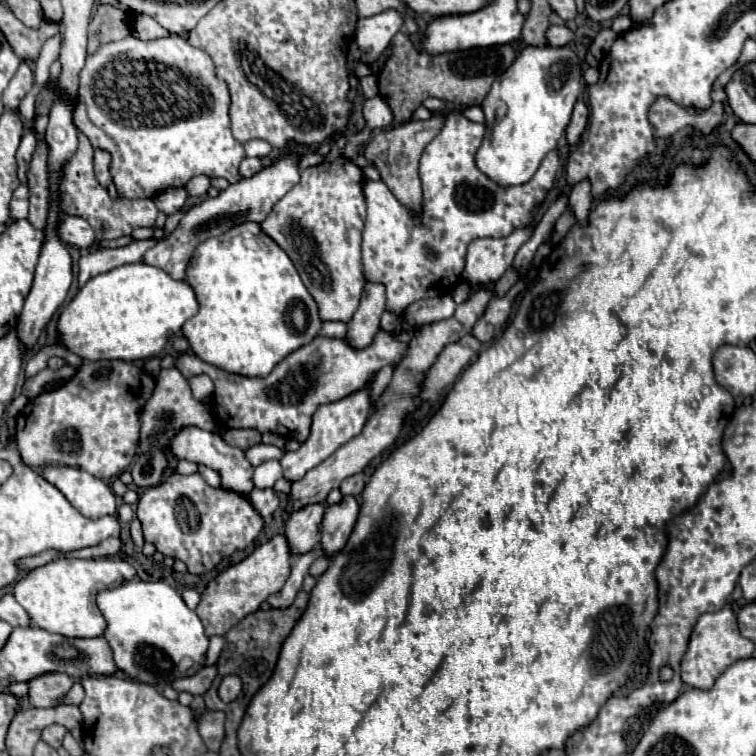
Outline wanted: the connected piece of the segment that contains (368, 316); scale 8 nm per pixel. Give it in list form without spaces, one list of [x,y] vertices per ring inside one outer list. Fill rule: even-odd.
[[[366,281],[360,307],[348,321],[346,339],[354,347],[366,347],[372,343],[374,335],[380,331],[380,315],[386,309],[386,289],[382,283]]]

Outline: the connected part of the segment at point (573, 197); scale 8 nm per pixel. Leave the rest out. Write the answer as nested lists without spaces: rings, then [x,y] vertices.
[[[582,179],[580,183],[576,183],[570,191],[570,203],[568,203],[578,219],[578,223],[588,223],[588,213],[590,213],[590,205],[592,205],[592,193],[590,193],[590,183],[588,179]]]

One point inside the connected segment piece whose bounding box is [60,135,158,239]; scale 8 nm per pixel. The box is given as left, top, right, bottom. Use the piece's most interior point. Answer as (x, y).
(82, 195)

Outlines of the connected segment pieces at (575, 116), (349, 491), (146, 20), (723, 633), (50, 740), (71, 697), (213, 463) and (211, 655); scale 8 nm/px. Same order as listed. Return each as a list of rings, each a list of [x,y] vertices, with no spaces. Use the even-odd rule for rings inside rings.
[[[578,101],[574,111],[572,111],[572,119],[570,119],[568,127],[566,127],[568,145],[576,145],[580,141],[580,135],[584,133],[586,123],[588,123],[588,109],[586,109],[584,101]]]
[[[360,471],[360,473],[344,479],[342,485],[340,485],[340,491],[342,491],[342,495],[360,495],[362,489],[364,489],[364,483],[366,483],[364,471]]]
[[[126,11],[128,15],[128,23],[130,23],[130,29],[134,35],[138,35],[140,39],[156,39],[156,37],[166,37],[170,35],[160,23],[156,23],[150,15],[144,15],[144,13],[132,13],[132,11]]]
[[[726,603],[720,611],[716,613],[704,613],[690,637],[686,655],[682,659],[682,681],[690,687],[696,689],[710,689],[714,685],[714,681],[738,659],[746,659],[752,657],[754,651],[754,641],[744,639],[738,631],[738,623],[736,623],[736,615],[732,611],[732,605]]]
[[[50,725],[42,731],[42,741],[46,741],[50,747],[62,747],[62,737],[64,737],[66,729],[62,725]]]
[[[76,681],[76,683],[72,685],[72,689],[68,691],[68,695],[64,697],[64,701],[70,703],[70,705],[78,705],[82,699],[84,699],[84,687]]]
[[[186,427],[182,429],[174,439],[172,439],[172,445],[170,445],[172,453],[178,457],[178,459],[186,459],[186,461],[192,461],[196,465],[206,465],[214,471],[218,471],[218,475],[222,477],[222,487],[224,489],[230,489],[230,491],[240,491],[240,495],[246,495],[254,489],[254,483],[252,483],[252,473],[254,473],[254,467],[248,463],[248,459],[244,457],[244,451],[238,449],[238,447],[232,447],[228,445],[218,433],[214,431],[204,431],[204,429],[198,429],[198,427]]]
[[[212,636],[209,639],[208,655],[206,655],[206,665],[212,665],[218,655],[220,655],[224,646],[223,636]]]

